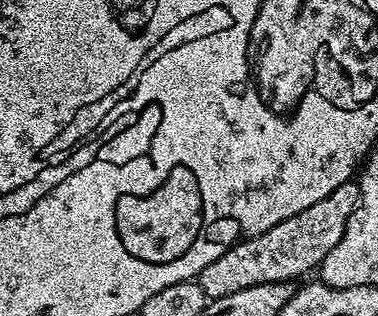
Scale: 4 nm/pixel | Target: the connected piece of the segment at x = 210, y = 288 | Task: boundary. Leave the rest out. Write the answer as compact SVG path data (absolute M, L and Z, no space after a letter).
M352 180L341 184L337 192L329 192L325 200L317 200L305 212L297 212L289 220L281 220L269 232L261 232L252 238L235 243L213 260L199 274L199 287L207 293L208 299L233 296L241 288L253 288L253 284L273 284L274 282L295 282L302 274L314 271L323 265L325 256L337 248L345 236L349 216L359 207L359 184Z

